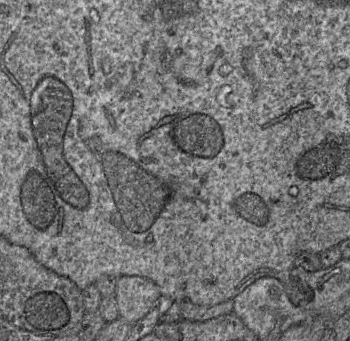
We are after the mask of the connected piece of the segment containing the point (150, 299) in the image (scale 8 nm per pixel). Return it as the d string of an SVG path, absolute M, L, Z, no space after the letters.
M120 276L116 281L115 300L119 317L134 325L161 303L160 288L140 276Z

